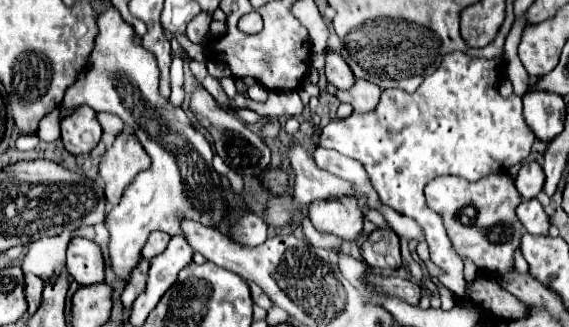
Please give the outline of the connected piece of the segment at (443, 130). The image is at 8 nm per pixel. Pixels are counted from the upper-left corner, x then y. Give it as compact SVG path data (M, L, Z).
M463 51L449 53L441 61L441 65L435 69L435 73L425 77L423 85L415 93L407 93L403 89L385 89L379 105L373 111L351 113L345 119L335 119L321 131L321 147L335 149L341 155L361 161L381 201L387 207L395 209L397 213L415 219L423 227L431 261L443 269L443 275L439 281L447 289L451 289L459 299L465 297L463 261L455 255L441 217L425 205L423 187L435 177L443 177L443 175L455 175L467 181L479 181L491 173L507 173L511 165L527 159L531 145L535 141L535 135L525 123L521 97L513 95L509 99L503 99L499 95L503 69L505 69L503 57L483 59L483 57L471 57Z

